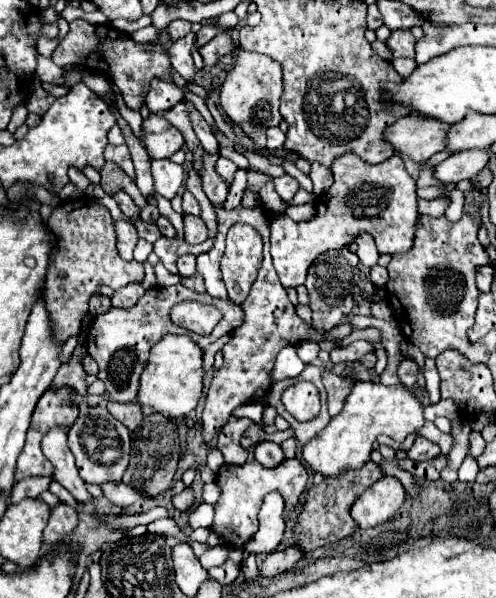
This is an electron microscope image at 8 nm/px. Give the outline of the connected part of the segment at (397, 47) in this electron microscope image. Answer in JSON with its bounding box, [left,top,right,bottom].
[386,29,416,57]

